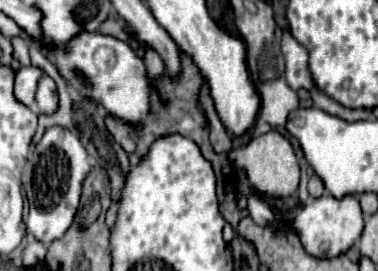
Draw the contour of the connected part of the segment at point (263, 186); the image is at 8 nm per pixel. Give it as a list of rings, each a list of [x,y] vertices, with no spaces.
[[[270,130],[268,134],[252,138],[246,146],[234,148],[228,158],[236,168],[246,172],[250,184],[266,198],[288,198],[298,190],[300,166],[290,142],[278,130]]]

